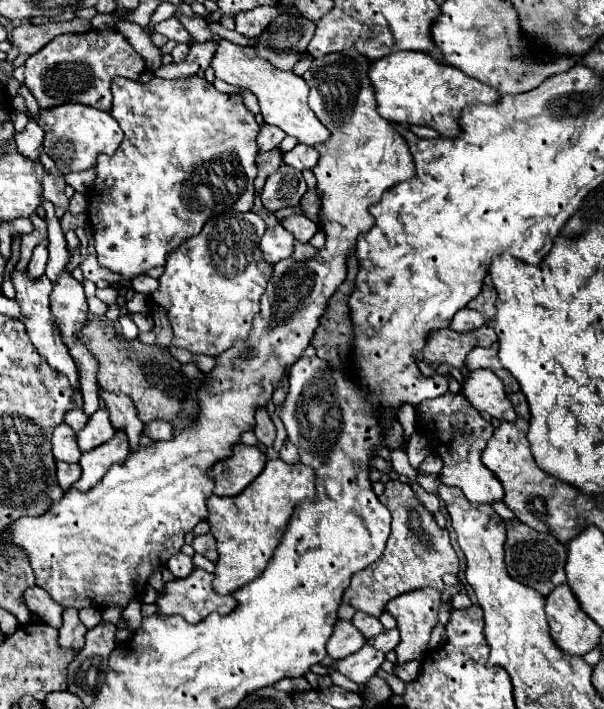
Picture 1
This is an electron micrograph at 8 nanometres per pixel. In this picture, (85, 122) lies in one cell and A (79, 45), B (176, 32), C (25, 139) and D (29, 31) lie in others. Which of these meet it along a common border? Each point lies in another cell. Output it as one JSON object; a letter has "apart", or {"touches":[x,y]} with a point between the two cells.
{"A":{"touches":[77,103]},"B":"apart","C":{"touches":[40,128]},"D":"apart"}

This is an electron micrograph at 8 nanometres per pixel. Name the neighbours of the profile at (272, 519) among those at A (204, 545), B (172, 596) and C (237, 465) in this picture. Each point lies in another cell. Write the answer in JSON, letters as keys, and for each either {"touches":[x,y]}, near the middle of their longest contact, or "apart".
{"A":{"touches":[215,545]},"B":{"touches":[216,591]},"C":{"touches":[244,487]}}

